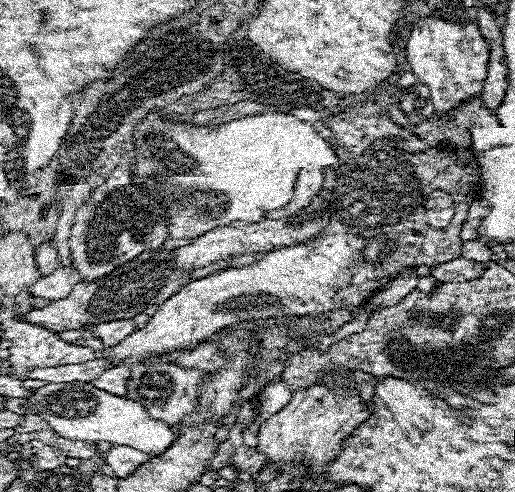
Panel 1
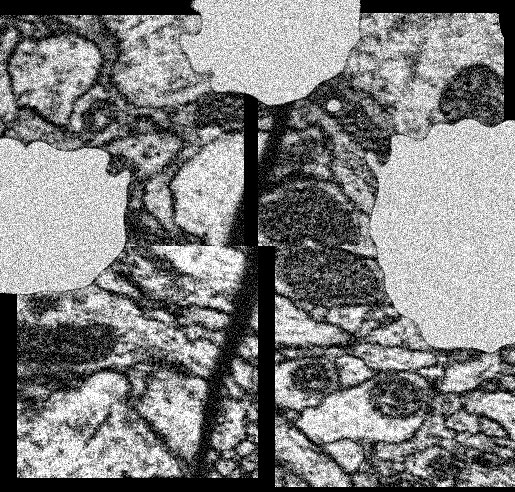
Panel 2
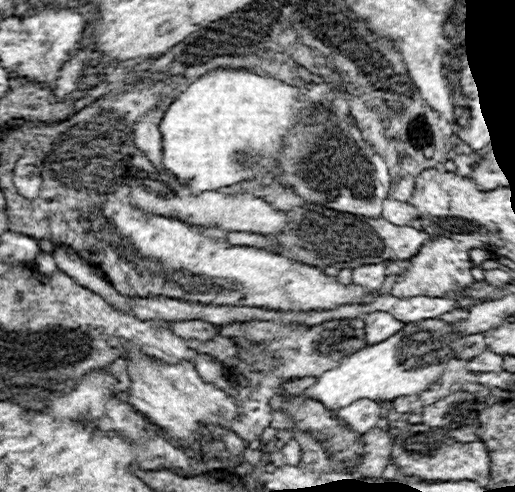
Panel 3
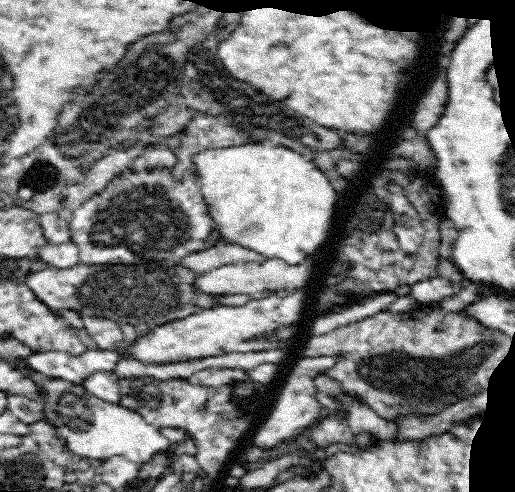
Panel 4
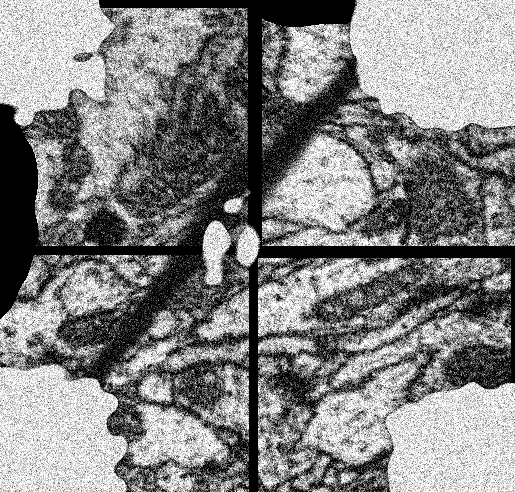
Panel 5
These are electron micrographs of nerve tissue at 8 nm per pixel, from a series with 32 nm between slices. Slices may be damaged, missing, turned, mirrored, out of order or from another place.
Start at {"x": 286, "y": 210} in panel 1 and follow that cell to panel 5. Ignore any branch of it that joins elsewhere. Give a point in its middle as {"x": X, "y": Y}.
{"x": 383, "y": 173}

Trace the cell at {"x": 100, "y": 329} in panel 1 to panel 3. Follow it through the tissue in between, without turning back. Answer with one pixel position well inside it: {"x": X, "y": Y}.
{"x": 372, "y": 276}

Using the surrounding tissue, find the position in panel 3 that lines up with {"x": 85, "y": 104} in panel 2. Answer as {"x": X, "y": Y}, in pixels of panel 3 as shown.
{"x": 74, "y": 67}

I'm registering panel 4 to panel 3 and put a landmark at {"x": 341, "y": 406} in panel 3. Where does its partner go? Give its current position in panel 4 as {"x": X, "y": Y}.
{"x": 134, "y": 459}

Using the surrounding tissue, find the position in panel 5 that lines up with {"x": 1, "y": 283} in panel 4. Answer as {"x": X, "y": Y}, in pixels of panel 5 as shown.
{"x": 98, "y": 339}

